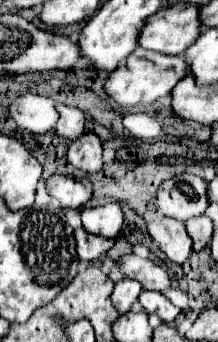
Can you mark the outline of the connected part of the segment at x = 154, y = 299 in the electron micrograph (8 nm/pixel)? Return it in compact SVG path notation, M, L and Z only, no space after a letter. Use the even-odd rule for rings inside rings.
M143 291L139 295L139 303L143 305L143 309L149 315L157 315L163 323L171 323L175 321L175 317L179 315L181 309L177 309L163 293L159 291Z

